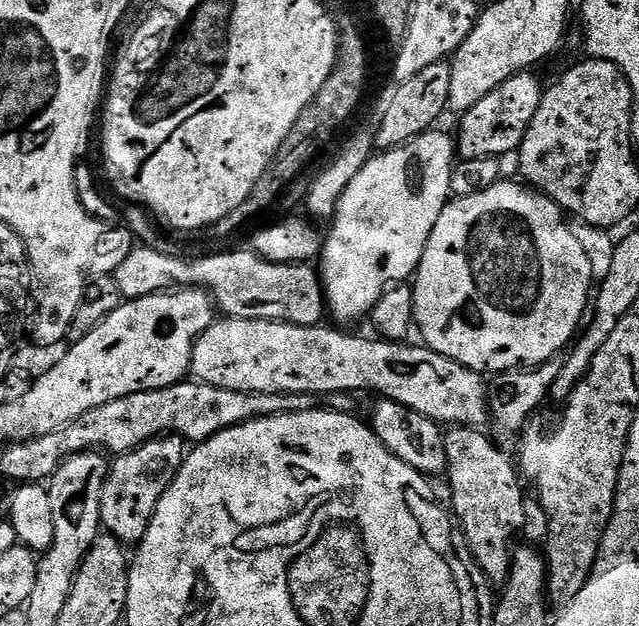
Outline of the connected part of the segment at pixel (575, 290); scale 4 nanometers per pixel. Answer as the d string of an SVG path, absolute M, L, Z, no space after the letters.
M502 179L494 187L490 187L486 191L478 191L469 197L457 197L449 200L442 215L438 215L438 223L426 243L420 267L414 274L415 328L418 333L424 336L423 344L427 348L433 349L438 355L446 355L446 359L454 359L458 363L462 363L462 367L470 367L481 375L531 371L538 365L544 365L548 361L559 358L561 356L559 353L563 354L573 344L574 338L589 312L590 298L594 293L594 278L590 259L586 255L586 251L582 249L582 243L578 243L575 228L571 224L568 226L564 220L566 220L564 210L555 201L551 201L545 193L512 179Z

